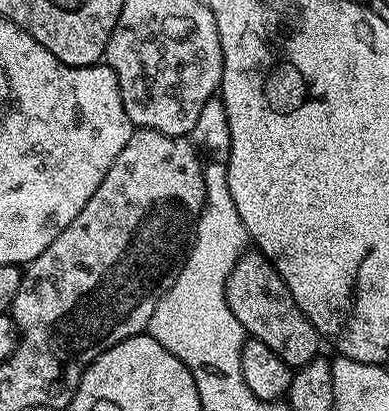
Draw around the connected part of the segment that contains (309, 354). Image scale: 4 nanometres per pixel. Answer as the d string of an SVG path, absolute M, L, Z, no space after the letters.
M246 251L234 263L234 271L230 271L230 279L226 279L226 303L230 311L234 311L234 319L242 323L248 337L256 337L278 359L282 359L290 366L299 367L310 363L320 352L322 338L310 319L294 303L294 295L286 287L282 275L259 251Z

